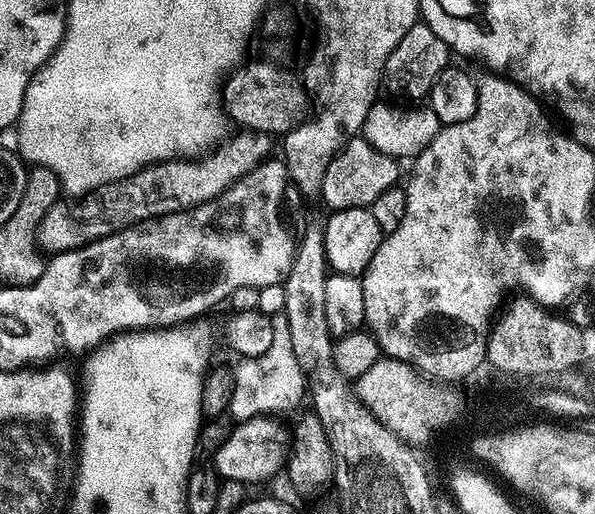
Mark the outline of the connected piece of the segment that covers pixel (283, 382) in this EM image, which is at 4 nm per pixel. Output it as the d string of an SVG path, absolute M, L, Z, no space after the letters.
M281 313L272 317L273 342L262 356L245 358L233 372L233 391L228 413L237 422L255 420L261 413L277 405L278 399L296 399L305 396L306 378L294 356L291 346L289 323Z

